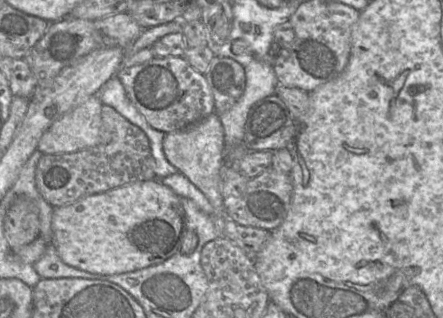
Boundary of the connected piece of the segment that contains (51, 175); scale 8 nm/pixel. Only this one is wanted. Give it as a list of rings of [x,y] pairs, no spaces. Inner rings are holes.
[[[103,104],[101,120],[105,129],[112,133],[112,140],[72,153],[43,154],[35,170],[35,185],[43,199],[53,207],[65,206],[86,196],[106,192],[125,184],[156,179],[155,160],[146,134],[138,126],[129,122],[114,108]]]

